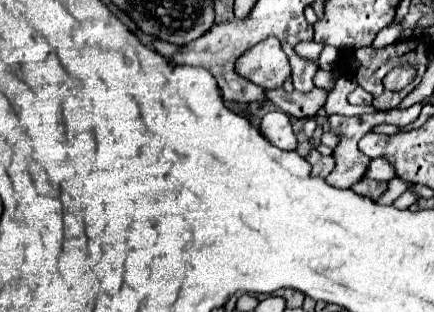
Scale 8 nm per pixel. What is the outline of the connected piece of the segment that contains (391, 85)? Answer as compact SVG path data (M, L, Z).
M404 64L404 66L394 68L392 72L386 74L384 86L386 86L388 90L398 92L398 90L402 90L406 84L410 84L410 82L414 80L414 76L416 76L416 68L410 66L410 64Z

